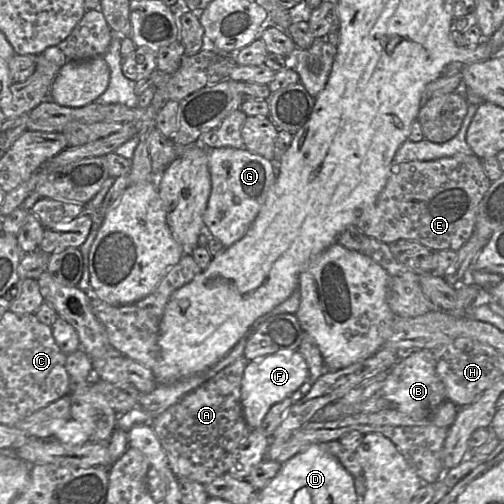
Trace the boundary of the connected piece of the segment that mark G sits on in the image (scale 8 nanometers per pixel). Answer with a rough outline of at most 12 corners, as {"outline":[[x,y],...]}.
{"outline":[[207,150],[205,229],[241,240],[275,182],[275,162]]}

